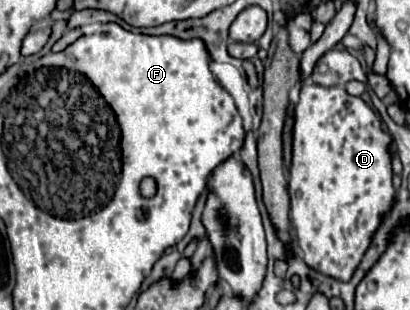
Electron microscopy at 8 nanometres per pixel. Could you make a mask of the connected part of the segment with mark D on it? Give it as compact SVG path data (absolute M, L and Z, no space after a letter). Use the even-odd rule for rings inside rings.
M303 85L301 87L301 95L299 95L299 103L295 107L295 125L293 125L293 165L290 166L288 181L290 195L290 218L293 227L295 227L295 235L297 235L297 251L303 257L303 261L307 265L311 265L311 269L325 273L329 277L341 279L341 281L349 281L353 271L357 269L363 253L367 251L367 245L371 245L371 233L375 233L375 229L379 227L379 219L381 215L393 205L393 183L391 183L391 155L389 155L389 143L391 143L391 135L385 133L381 129L381 121L375 115L375 111L361 99L361 97L353 97L349 95L343 87L323 87L323 85Z

